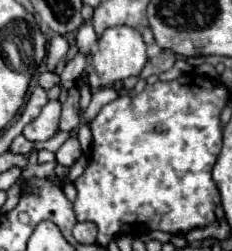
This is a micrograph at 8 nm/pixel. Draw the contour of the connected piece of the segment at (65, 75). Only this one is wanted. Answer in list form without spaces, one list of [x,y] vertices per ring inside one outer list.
[[[79,52],[79,54],[77,54],[73,60],[69,60],[69,62],[67,62],[65,70],[61,72],[59,86],[61,86],[63,90],[69,90],[69,88],[73,88],[73,86],[77,84],[77,80],[79,80],[81,72],[85,70],[85,64],[87,64],[87,60],[85,60],[85,56]]]

